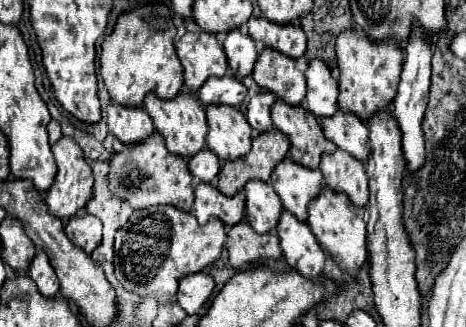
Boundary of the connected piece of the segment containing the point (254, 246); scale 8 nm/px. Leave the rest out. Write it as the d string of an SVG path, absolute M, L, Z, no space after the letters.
M240 222L238 226L232 226L228 230L228 262L232 268L240 268L248 262L258 260L278 260L282 256L278 236L272 234L256 234L250 224Z

